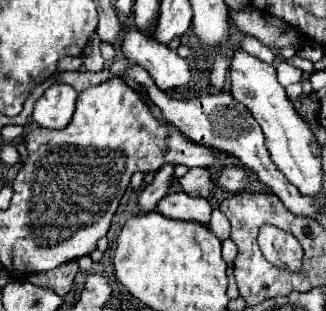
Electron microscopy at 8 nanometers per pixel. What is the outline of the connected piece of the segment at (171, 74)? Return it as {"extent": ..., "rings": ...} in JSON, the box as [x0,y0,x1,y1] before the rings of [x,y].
{"extent":[122,29,192,91],"rings":[[[128,29],[122,35],[122,51],[128,59],[142,65],[160,91],[170,91],[174,87],[186,85],[192,77],[192,67],[186,59],[178,57],[166,45],[150,41],[150,37],[142,35],[136,29]]]}

